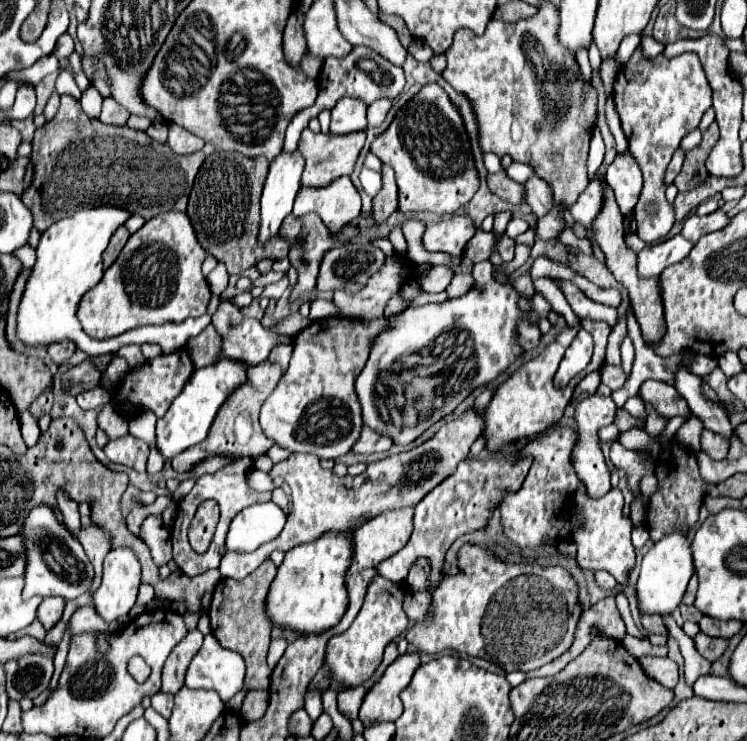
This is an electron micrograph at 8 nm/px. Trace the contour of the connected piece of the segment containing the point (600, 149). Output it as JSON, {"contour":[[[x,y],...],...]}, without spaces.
{"contour":[[[599,127],[593,129],[593,137],[591,137],[591,149],[589,149],[589,161],[587,161],[587,169],[589,169],[589,179],[595,177],[597,167],[603,161],[603,153],[605,153],[605,145],[599,133]]]}

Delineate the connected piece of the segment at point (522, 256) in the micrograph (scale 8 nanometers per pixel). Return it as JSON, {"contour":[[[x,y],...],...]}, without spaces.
{"contour":[[[517,245],[517,249],[515,249],[515,259],[513,259],[511,263],[503,263],[503,269],[507,271],[507,275],[511,275],[515,269],[519,269],[519,267],[527,261],[529,251],[531,251],[529,245]]]}

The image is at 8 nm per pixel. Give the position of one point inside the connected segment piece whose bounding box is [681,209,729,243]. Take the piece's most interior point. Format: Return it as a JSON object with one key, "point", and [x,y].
{"point":[694,227]}

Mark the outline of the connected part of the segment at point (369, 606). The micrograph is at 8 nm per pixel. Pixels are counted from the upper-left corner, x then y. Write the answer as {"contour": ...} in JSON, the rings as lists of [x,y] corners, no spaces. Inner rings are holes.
{"contour":[[[383,575],[373,577],[365,601],[361,605],[361,611],[351,623],[351,627],[341,635],[331,637],[331,641],[327,643],[327,657],[323,665],[327,667],[331,681],[337,681],[341,687],[357,687],[375,673],[375,669],[381,665],[387,643],[399,637],[409,625],[407,615],[403,611],[405,593],[407,593],[405,583],[397,585],[393,581],[387,581]]]}

